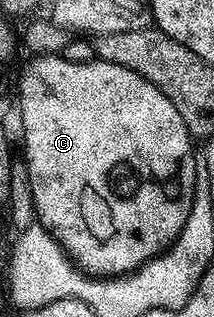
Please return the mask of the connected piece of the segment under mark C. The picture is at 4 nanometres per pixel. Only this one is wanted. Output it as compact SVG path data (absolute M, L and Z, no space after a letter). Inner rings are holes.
M61 55L34 56L32 60L33 62L26 67L25 74L21 77L19 98L22 103L25 128L23 160L29 166L29 182L31 195L35 199L37 221L52 233L70 258L88 274L116 276L132 273L134 269L148 263L152 257L164 253L183 231L187 223L187 215L191 215L197 170L197 157L195 152L193 153L194 138L190 136L187 124L183 123L182 116L167 95L142 75L137 75L127 67L100 59L87 63L71 63Z

